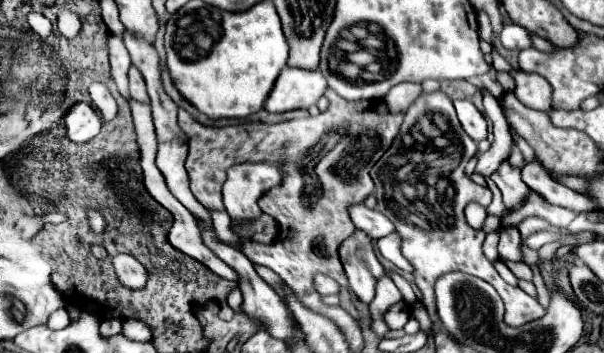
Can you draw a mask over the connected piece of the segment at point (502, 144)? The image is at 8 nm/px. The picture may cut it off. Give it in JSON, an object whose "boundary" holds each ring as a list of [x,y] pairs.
{"boundary":[[[480,87],[480,93],[484,97],[484,109],[486,109],[486,115],[492,119],[494,123],[494,141],[490,145],[490,149],[486,153],[480,155],[478,159],[478,165],[476,165],[476,171],[484,177],[490,177],[504,161],[510,159],[510,153],[512,153],[512,143],[514,143],[514,137],[510,133],[510,127],[504,119],[504,115],[500,113],[500,105],[498,101],[492,97],[492,93],[486,89],[486,87]]]}

